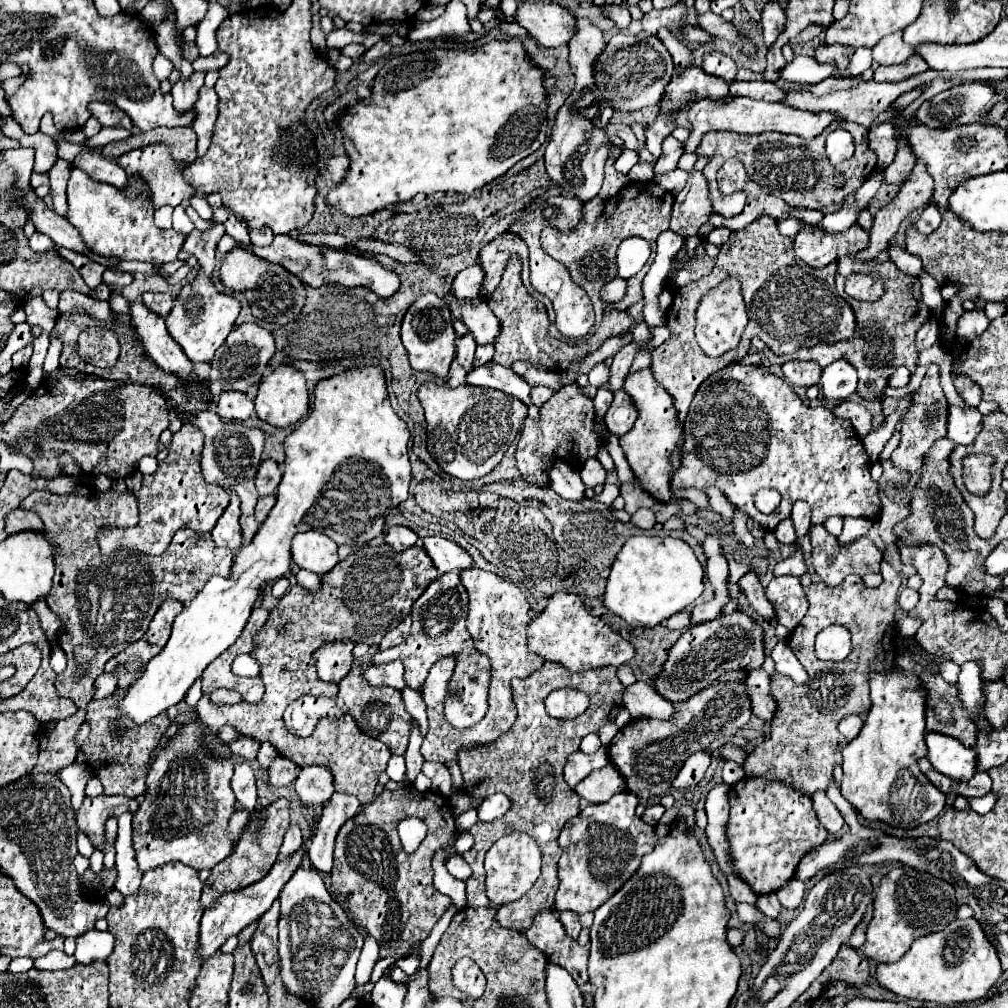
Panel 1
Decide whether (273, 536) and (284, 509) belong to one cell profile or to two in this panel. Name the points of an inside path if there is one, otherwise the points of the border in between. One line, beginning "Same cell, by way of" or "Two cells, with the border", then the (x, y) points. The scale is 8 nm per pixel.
Same cell, by way of (282, 523)

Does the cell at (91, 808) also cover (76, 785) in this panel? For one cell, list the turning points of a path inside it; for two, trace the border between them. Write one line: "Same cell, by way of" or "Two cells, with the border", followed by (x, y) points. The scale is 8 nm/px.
Two cells, with the border (76, 813), (82, 806), (82, 801), (85, 799), (85, 797)

